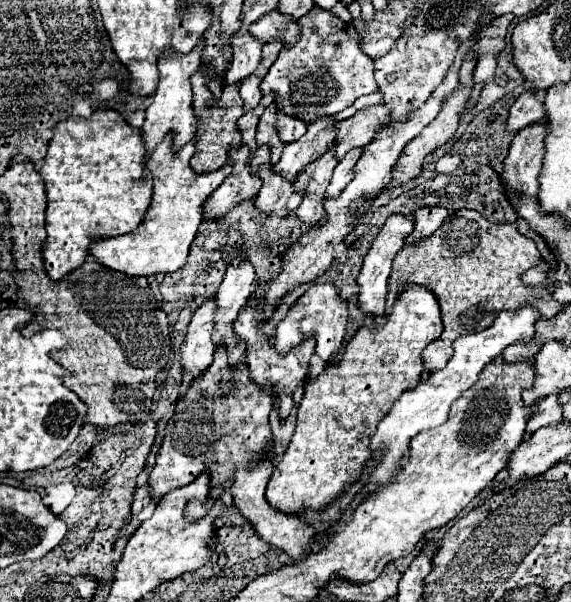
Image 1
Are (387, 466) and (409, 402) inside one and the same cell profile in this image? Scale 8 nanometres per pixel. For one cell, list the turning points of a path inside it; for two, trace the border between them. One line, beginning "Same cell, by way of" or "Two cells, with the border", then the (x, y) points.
Same cell, by way of (396, 446)

